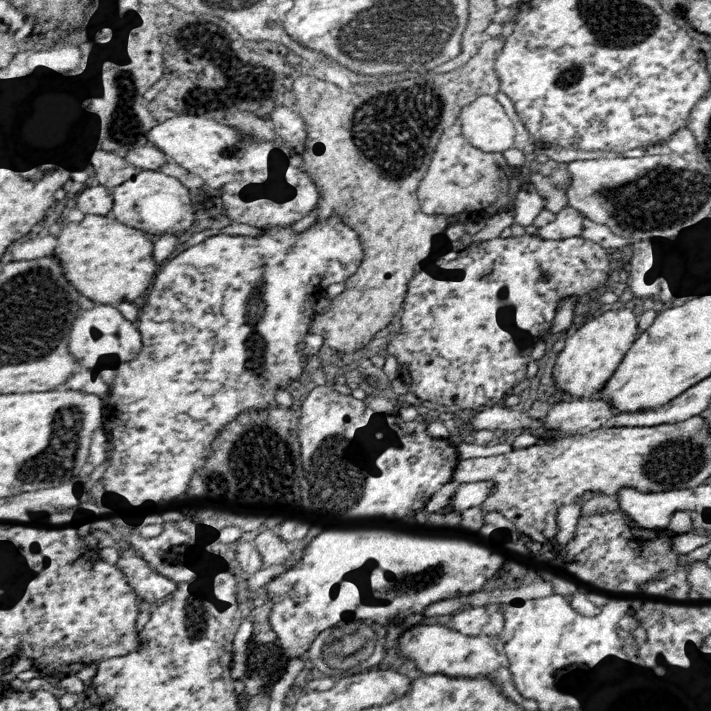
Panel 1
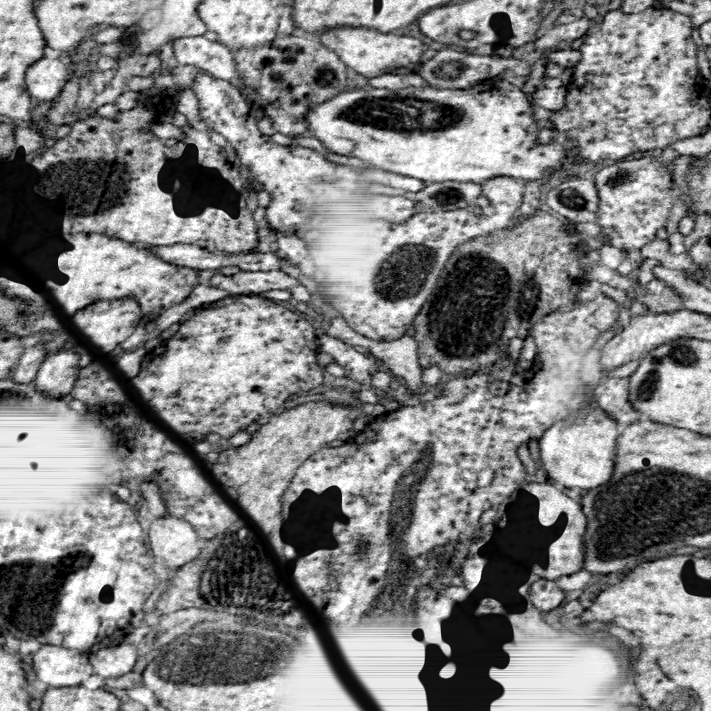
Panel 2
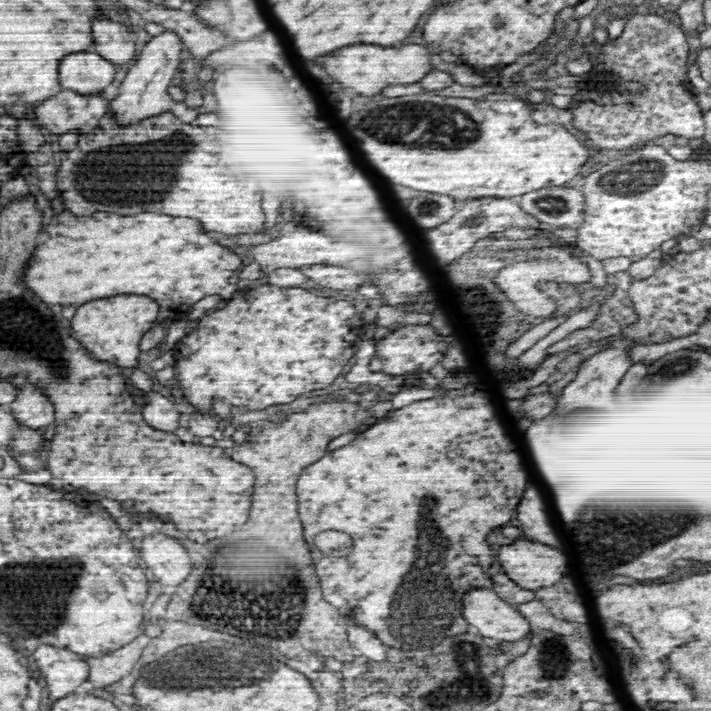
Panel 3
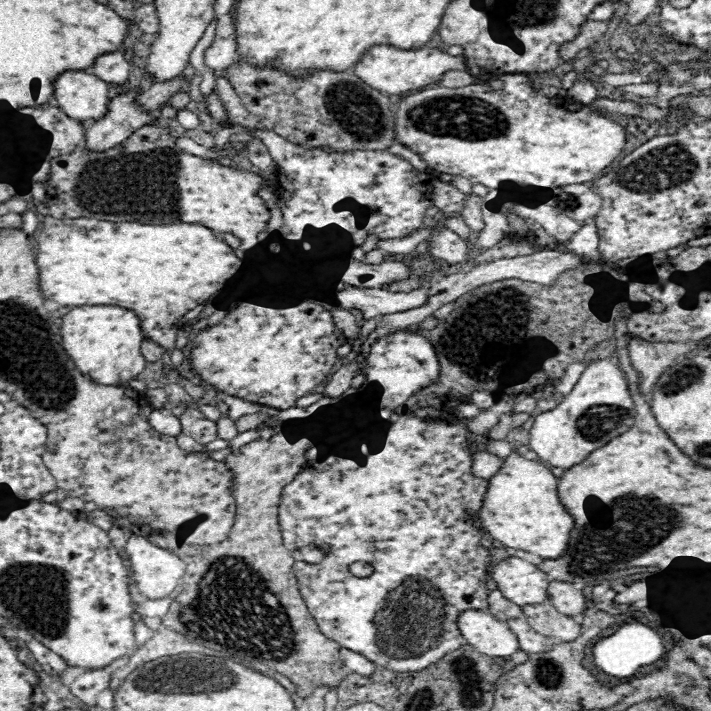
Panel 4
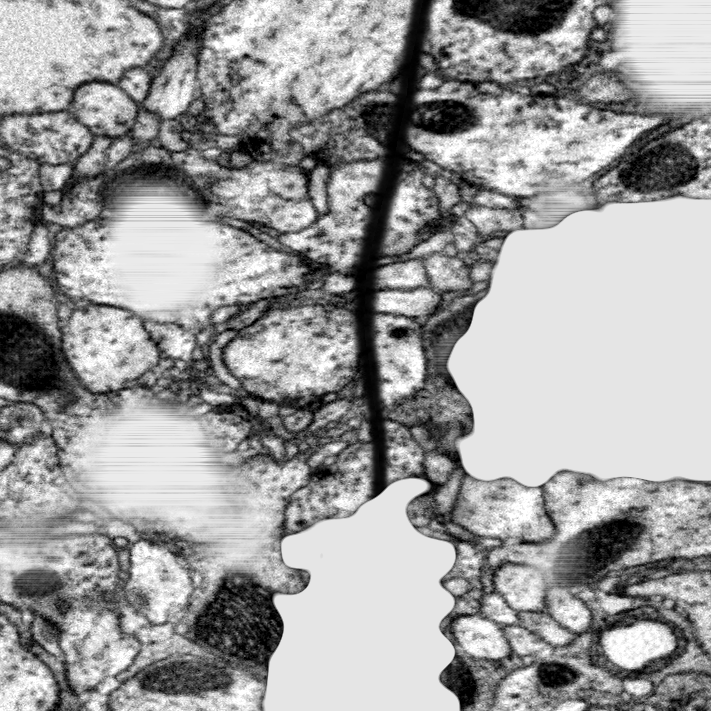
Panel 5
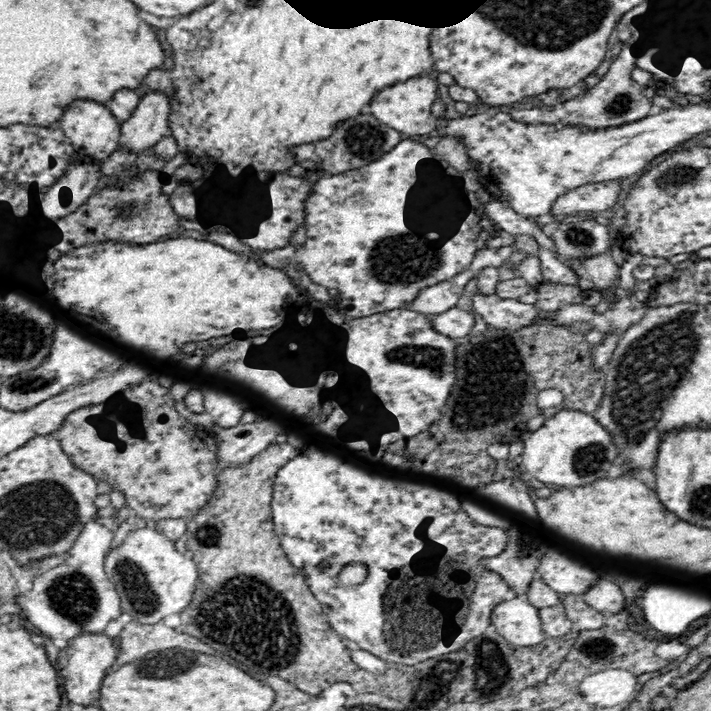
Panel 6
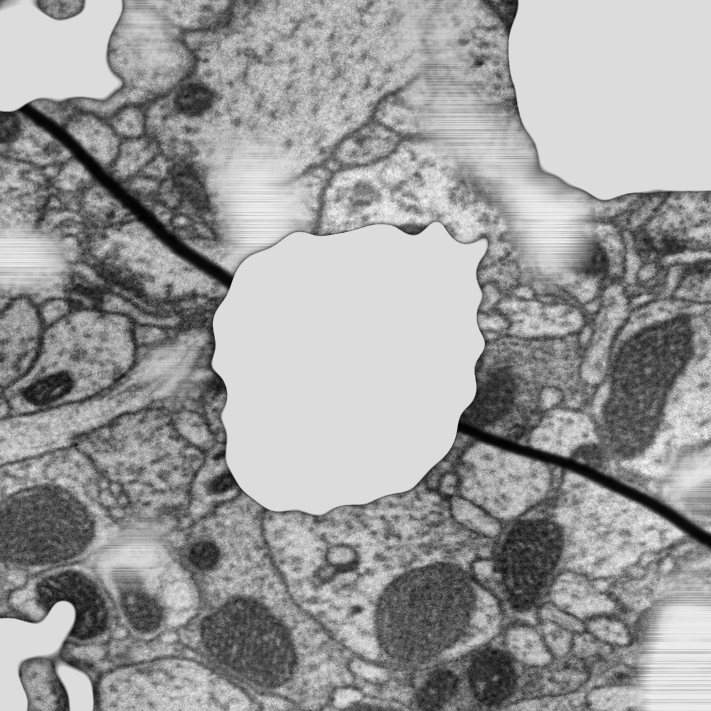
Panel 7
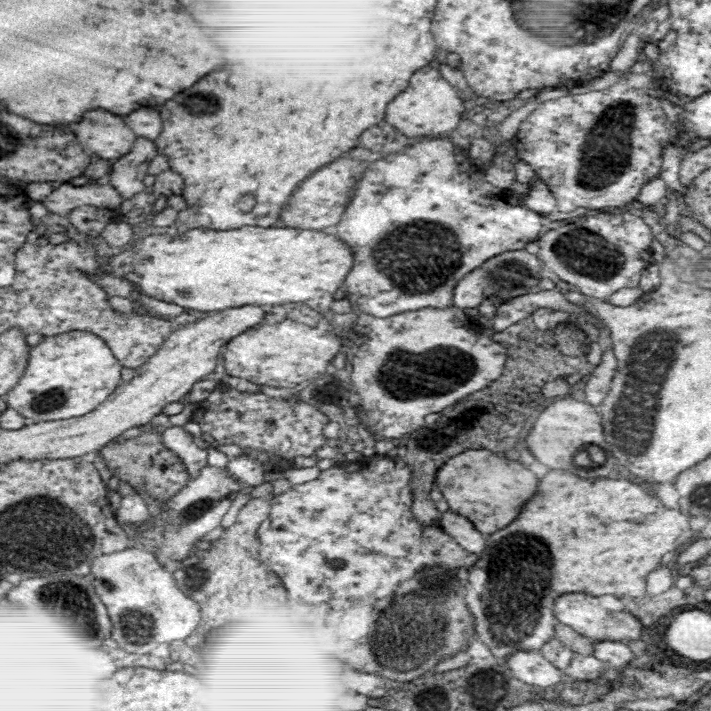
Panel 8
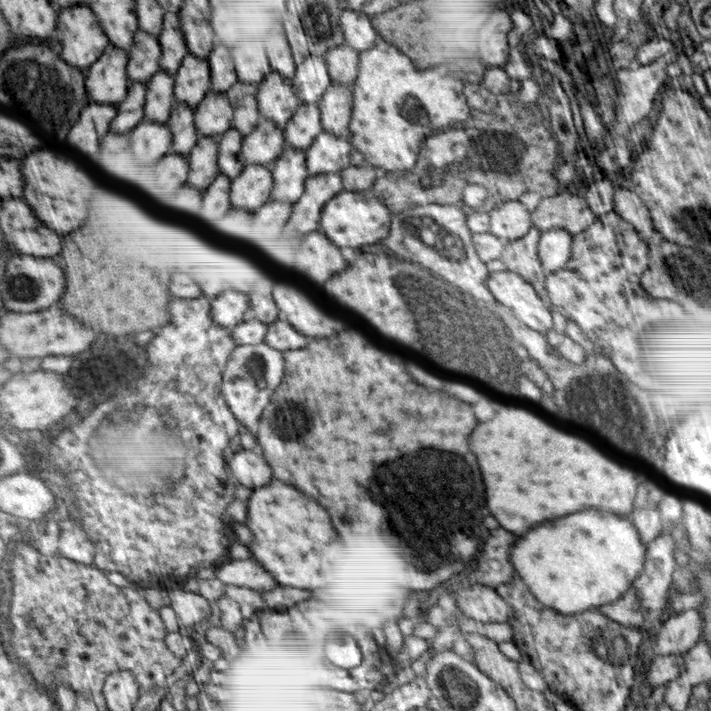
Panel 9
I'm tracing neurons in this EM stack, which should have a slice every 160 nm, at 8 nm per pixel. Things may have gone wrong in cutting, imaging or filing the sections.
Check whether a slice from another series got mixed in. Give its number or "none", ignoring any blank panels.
9

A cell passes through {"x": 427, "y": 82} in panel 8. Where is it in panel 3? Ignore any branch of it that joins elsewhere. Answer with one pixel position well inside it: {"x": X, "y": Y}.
{"x": 365, "y": 69}

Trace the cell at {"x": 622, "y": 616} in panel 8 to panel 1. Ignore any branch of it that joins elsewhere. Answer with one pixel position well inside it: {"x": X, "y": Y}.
{"x": 155, "y": 202}

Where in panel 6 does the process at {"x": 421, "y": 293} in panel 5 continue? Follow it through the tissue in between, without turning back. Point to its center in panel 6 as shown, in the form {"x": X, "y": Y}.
{"x": 458, "y": 324}

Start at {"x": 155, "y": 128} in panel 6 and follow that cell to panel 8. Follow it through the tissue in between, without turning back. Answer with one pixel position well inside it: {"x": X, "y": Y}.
{"x": 127, "y": 174}

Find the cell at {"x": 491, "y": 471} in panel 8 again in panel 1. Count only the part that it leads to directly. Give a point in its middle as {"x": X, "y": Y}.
{"x": 107, "y": 263}

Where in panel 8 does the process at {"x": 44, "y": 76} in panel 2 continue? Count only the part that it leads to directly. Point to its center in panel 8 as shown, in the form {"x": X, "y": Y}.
{"x": 102, "y": 134}

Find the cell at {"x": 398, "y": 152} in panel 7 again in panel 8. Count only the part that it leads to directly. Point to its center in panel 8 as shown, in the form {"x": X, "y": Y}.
{"x": 421, "y": 219}

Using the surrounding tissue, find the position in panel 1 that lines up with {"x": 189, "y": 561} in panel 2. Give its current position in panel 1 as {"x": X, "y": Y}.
{"x": 465, "y": 103}

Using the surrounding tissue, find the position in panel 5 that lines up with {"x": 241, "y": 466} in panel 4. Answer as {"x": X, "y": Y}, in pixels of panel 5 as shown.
{"x": 256, "y": 468}

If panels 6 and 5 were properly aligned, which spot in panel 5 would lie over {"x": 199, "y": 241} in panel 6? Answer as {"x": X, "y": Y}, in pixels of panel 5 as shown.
{"x": 226, "y": 225}

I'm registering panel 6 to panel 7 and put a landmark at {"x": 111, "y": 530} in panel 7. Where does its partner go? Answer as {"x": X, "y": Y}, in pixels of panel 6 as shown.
{"x": 113, "y": 522}

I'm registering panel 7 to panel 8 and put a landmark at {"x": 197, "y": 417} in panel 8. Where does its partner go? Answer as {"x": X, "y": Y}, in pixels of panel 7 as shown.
{"x": 204, "y": 405}

